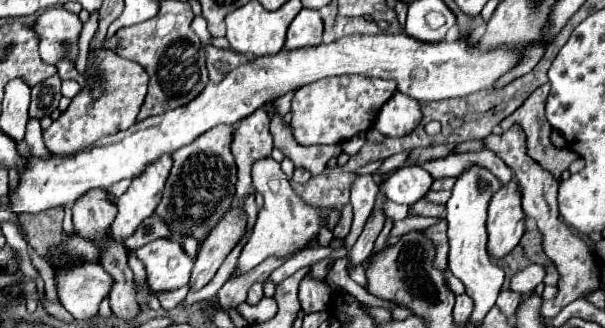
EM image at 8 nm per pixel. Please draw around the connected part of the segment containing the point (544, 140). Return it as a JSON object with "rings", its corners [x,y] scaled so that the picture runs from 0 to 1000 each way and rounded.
{"rings":[[[898,259],[888,277],[881,277],[864,320],[845,345],[838,363],[831,363],[828,393],[838,399],[845,381],[858,375],[871,412],[871,466],[904,521],[917,534],[917,546],[927,546],[927,527],[957,479],[940,448],[921,454],[911,436],[911,381],[901,363],[901,302],[907,290],[911,259]]]}

